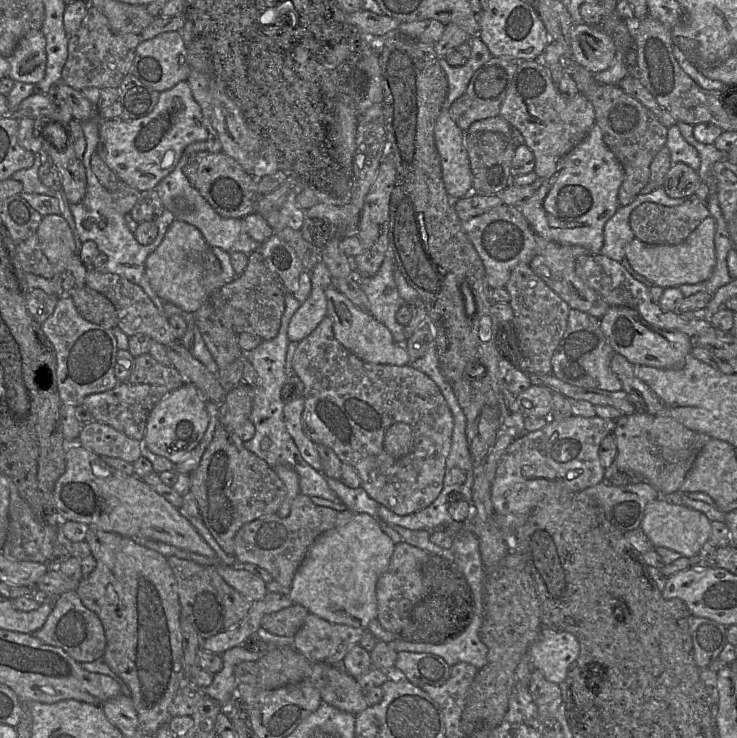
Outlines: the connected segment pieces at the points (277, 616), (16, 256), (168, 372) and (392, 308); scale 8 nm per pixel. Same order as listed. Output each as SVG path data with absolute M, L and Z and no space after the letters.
M300 604L263 616L260 627L265 631L284 637L293 637L303 626L309 611Z
M36 233L15 246L12 262L16 269L20 269L23 273L38 275L49 280L55 278L55 272L41 250Z
M146 353L135 358L133 371L125 383L162 385L173 390L184 382L184 378L173 366L164 366Z
M389 247L379 271L374 276L361 278L361 288L369 303L369 313L387 327L397 343L405 346L405 326L396 318L405 301L399 294L394 278L397 264L392 255Z

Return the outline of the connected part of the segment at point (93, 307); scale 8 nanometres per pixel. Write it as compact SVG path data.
M85 286L69 295L79 314L87 321L104 328L117 326L117 313L111 301Z

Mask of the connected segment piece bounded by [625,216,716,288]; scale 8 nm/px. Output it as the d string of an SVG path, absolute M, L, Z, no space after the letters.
M708 216L677 245L650 245L635 237L626 245L625 258L635 272L656 286L667 288L681 284L696 284L707 280L715 268L715 231L716 221L712 216Z

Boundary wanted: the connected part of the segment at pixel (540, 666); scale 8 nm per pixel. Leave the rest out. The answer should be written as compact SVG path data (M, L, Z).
M542 627L528 653L535 669L539 670L549 682L560 685L566 681L569 667L577 659L579 650L579 642L573 634Z

